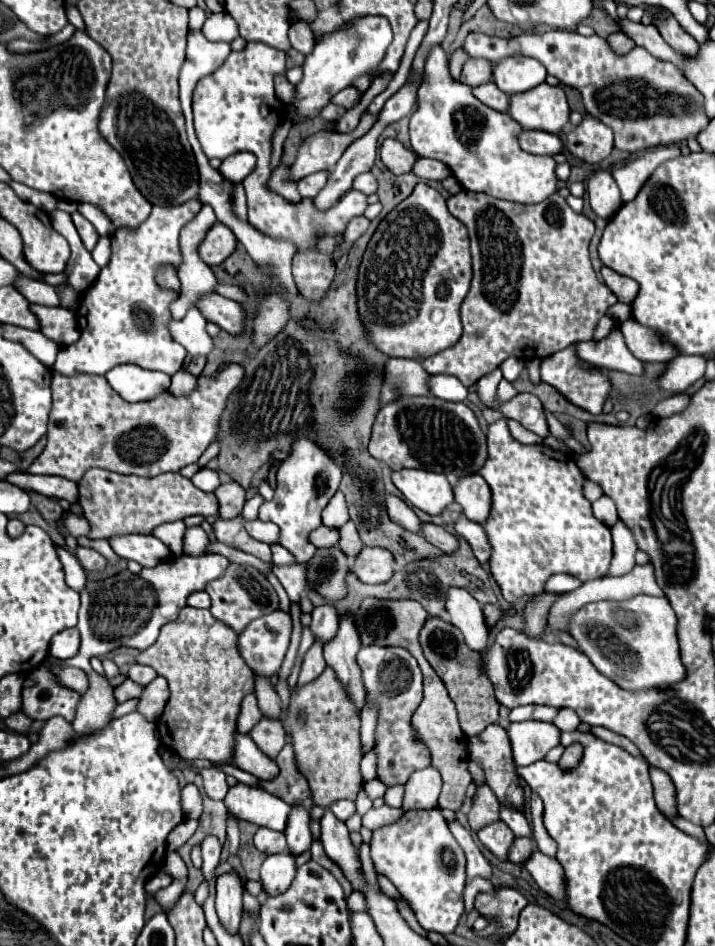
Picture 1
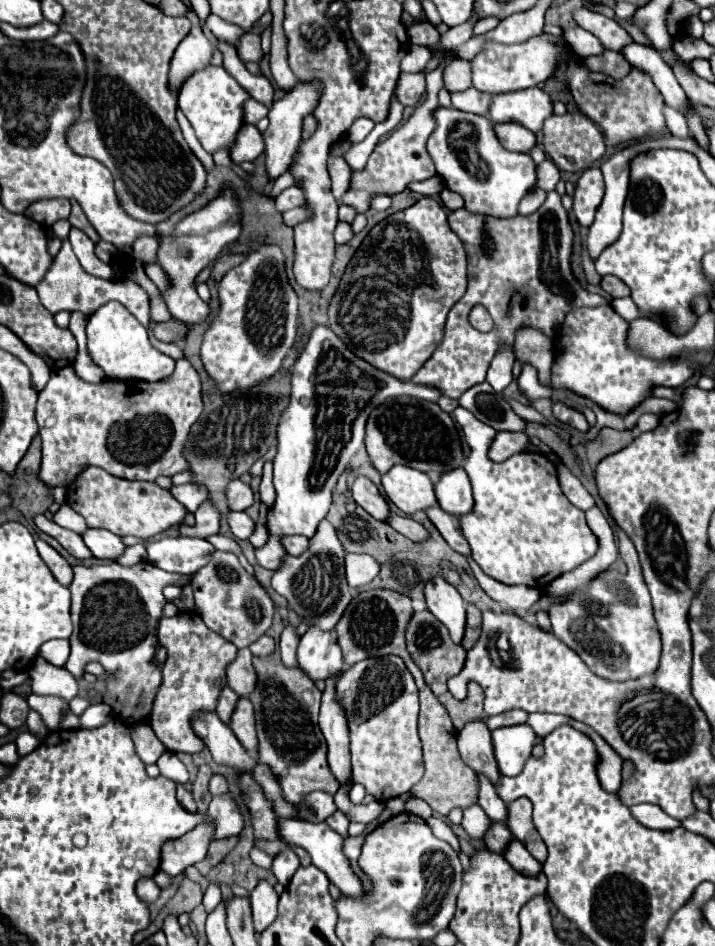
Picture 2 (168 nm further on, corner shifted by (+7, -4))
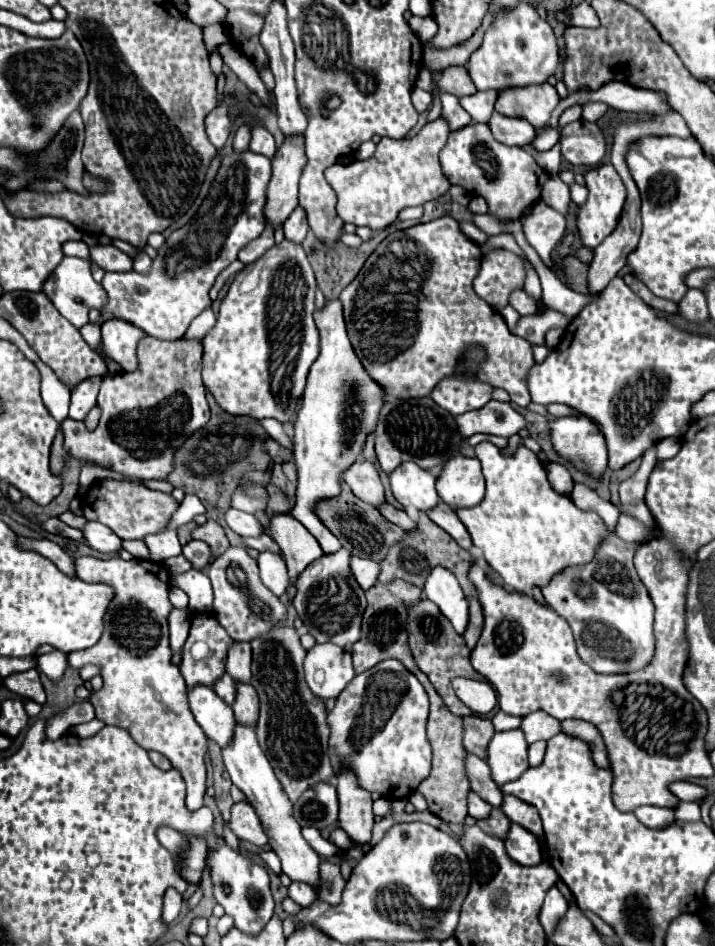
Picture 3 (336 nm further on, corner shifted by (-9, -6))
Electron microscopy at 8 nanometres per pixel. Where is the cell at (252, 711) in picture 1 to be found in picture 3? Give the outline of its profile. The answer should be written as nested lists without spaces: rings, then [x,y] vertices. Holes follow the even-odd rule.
[[[224,674],[224,678],[216,684],[216,690],[214,690],[226,704],[234,704],[236,700],[236,682],[232,678],[228,678],[228,674]]]

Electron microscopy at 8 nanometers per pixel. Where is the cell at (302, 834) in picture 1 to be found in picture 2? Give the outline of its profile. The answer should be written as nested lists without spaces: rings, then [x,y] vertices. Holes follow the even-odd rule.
[[[284,848],[284,852],[274,858],[274,864],[272,864],[272,874],[276,876],[276,880],[282,884],[282,886],[288,886],[288,880],[292,880],[294,872],[298,870],[300,862],[298,862],[298,856],[290,850],[290,848]]]

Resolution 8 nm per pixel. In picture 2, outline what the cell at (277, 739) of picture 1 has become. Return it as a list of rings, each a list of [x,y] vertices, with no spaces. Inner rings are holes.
[[[240,698],[240,704],[236,704],[236,712],[232,712],[230,730],[240,740],[240,744],[256,756],[256,724],[254,724],[254,708],[248,698]]]

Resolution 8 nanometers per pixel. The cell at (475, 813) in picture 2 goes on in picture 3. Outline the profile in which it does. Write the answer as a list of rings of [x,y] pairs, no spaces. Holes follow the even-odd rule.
[[[474,792],[468,796],[468,814],[474,816],[476,820],[484,820],[488,818],[492,812],[492,806],[488,806],[488,802],[484,802],[480,796],[476,796]]]

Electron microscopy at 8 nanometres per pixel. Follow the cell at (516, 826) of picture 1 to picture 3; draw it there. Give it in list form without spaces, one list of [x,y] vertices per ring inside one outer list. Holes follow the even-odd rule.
[[[468,754],[466,758],[466,770],[468,770],[468,780],[472,782],[472,790],[486,802],[490,802],[492,806],[500,808],[502,806],[502,800],[504,800],[504,794],[500,790],[500,786],[492,780],[492,774],[490,774],[490,766]]]

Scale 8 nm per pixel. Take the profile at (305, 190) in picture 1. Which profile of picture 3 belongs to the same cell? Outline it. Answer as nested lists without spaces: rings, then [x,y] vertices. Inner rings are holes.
[[[296,206],[294,212],[286,218],[284,222],[284,234],[292,242],[302,242],[308,232],[308,222],[306,222],[306,212],[302,206]]]

